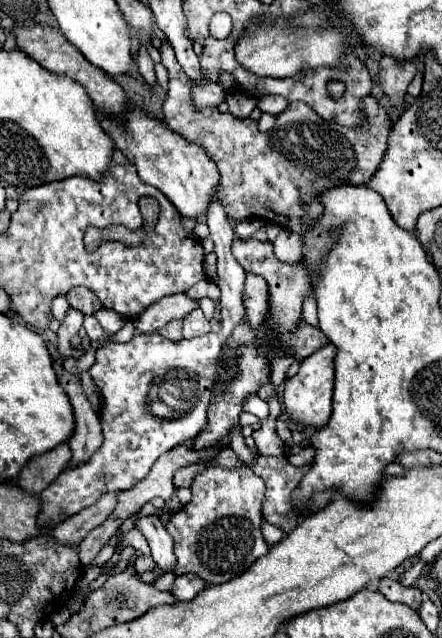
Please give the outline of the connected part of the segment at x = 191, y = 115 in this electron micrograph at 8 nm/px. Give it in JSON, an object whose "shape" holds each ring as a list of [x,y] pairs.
{"shape":[[[162,44],[160,56],[170,76],[164,120],[188,142],[204,146],[208,156],[218,164],[220,182],[216,196],[234,222],[262,218],[292,232],[304,232],[314,226],[324,210],[320,204],[324,190],[366,184],[386,154],[392,122],[372,96],[364,100],[368,126],[356,130],[320,118],[304,102],[292,102],[276,116],[276,124],[270,132],[260,132],[258,122],[250,118],[242,120],[232,114],[222,114],[218,108],[196,110],[196,106],[192,106],[192,84],[178,64],[172,46]]]}

